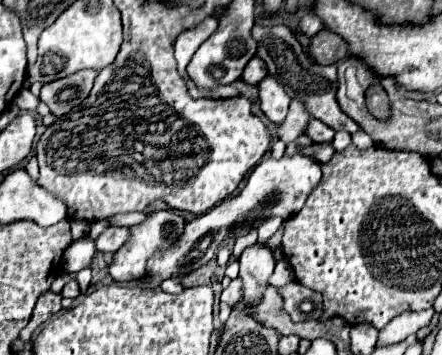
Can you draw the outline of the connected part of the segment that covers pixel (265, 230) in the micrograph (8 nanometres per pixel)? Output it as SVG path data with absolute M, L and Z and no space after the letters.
M265 218L265 220L257 226L257 230L259 230L259 242L267 242L267 240L271 238L271 234L273 234L275 230L279 230L279 226L281 226L281 218Z

